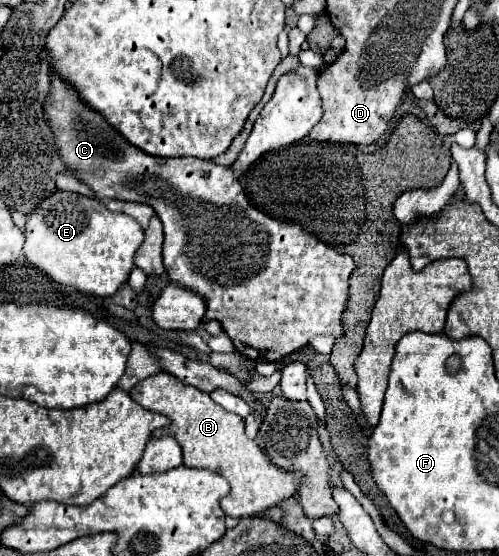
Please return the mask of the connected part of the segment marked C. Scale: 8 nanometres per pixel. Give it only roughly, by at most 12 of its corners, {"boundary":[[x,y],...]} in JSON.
{"boundary":[[56,72],[54,148],[164,224],[164,266],[236,350],[342,336],[354,260],[230,168],[132,146]]}

